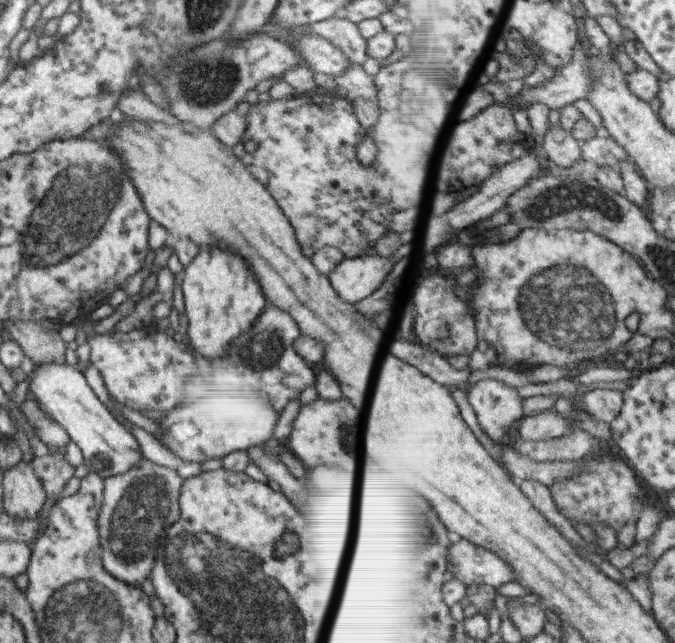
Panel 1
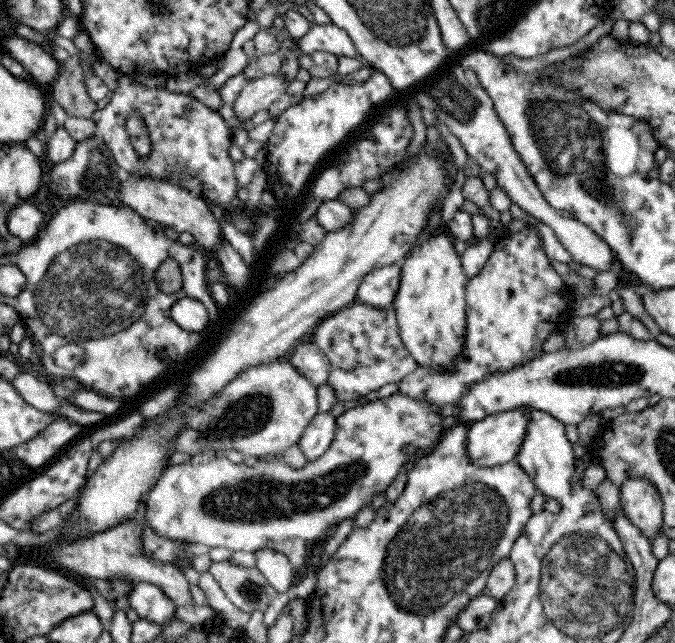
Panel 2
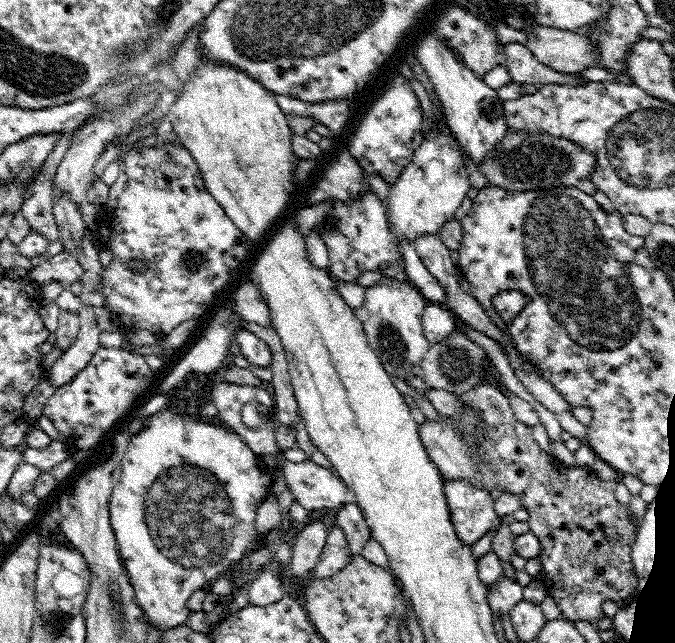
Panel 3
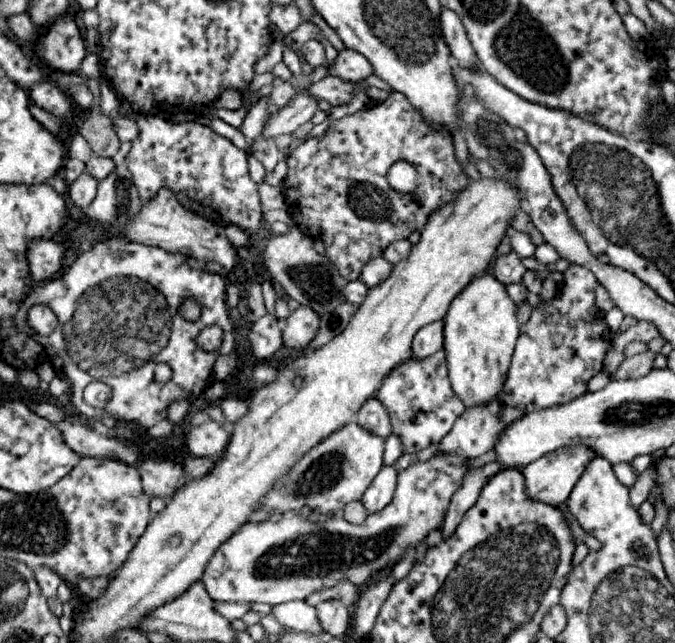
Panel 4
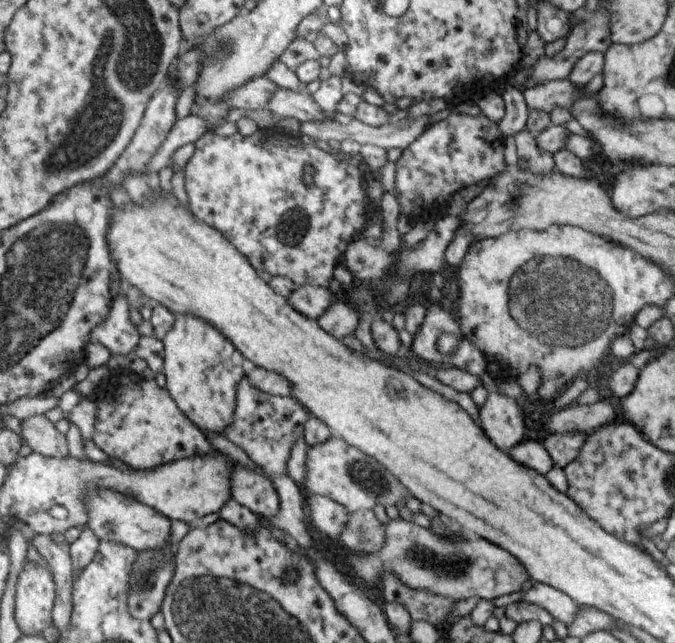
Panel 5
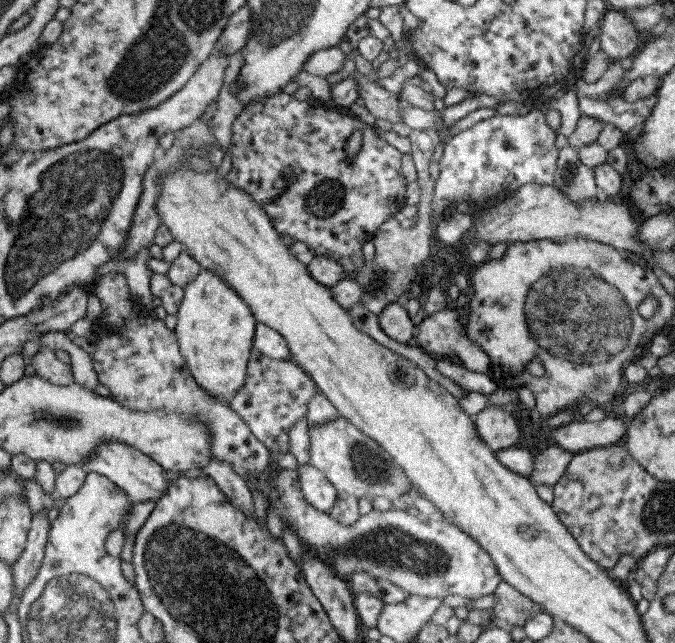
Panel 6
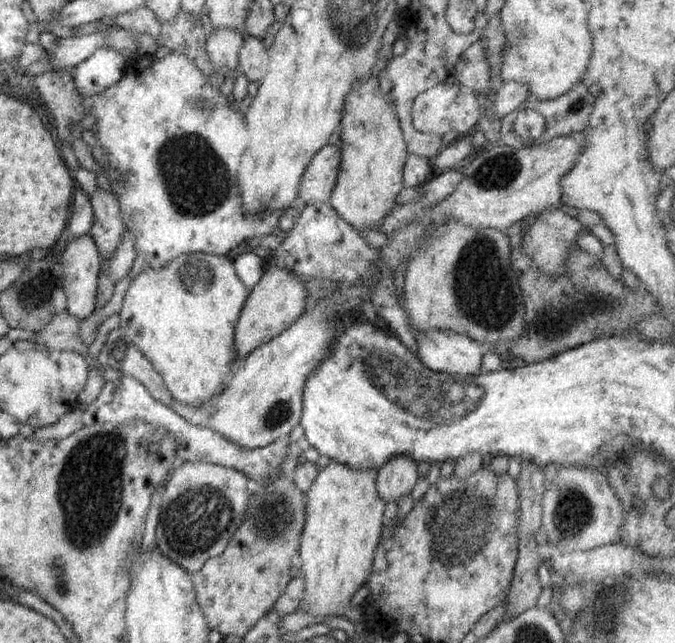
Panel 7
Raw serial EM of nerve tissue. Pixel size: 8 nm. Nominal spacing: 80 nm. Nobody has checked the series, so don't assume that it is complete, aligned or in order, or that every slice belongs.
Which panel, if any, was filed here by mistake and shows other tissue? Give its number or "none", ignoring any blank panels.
7

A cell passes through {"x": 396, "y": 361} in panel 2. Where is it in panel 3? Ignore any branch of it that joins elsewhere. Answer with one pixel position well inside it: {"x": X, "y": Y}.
{"x": 358, "y": 239}

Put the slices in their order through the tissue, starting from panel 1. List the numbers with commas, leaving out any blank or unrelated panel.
1, 3, 5, 6, 4, 2

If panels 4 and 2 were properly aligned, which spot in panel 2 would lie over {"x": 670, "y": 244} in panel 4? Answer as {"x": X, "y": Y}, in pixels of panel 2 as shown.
{"x": 620, "y": 197}

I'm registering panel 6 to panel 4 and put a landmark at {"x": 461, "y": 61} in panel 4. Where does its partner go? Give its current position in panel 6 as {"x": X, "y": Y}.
{"x": 223, "y": 64}

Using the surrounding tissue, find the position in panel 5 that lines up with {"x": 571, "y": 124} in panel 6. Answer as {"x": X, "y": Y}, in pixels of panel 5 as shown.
{"x": 520, "y": 114}

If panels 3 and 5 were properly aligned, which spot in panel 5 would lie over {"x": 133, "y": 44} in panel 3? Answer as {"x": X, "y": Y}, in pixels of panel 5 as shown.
{"x": 92, "y": 132}

